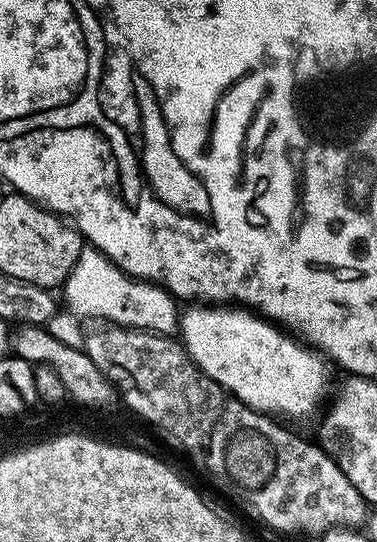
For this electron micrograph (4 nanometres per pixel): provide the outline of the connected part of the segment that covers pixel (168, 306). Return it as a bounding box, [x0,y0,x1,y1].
[62,246,181,337]

